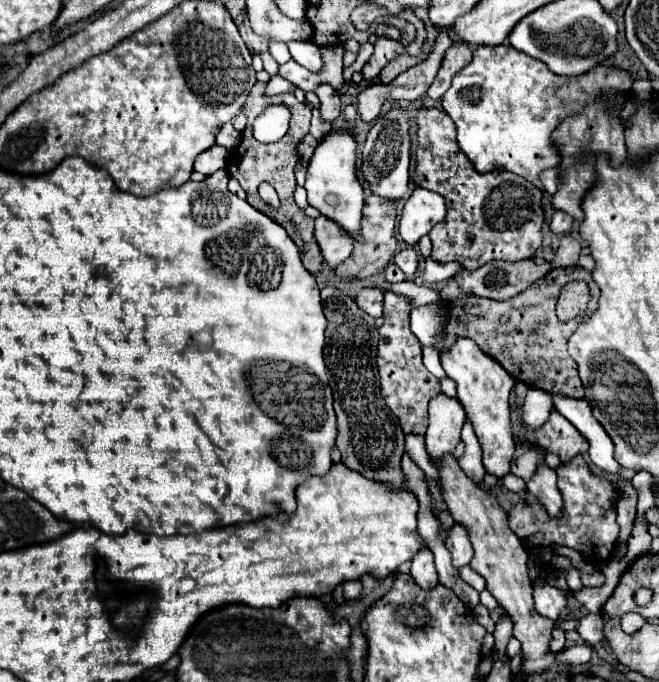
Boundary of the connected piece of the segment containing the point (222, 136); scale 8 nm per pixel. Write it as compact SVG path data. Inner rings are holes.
M231 122L225 124L225 126L219 130L219 134L217 134L217 144L219 144L219 146L225 146L227 150L233 150L239 140L241 140L241 132L237 132Z

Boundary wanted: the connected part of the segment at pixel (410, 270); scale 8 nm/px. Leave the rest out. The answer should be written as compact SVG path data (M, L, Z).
M405 248L405 250L401 250L399 254L395 254L393 262L395 262L407 276L413 276L413 274L417 272L417 262L419 262L417 250L415 250L415 248Z

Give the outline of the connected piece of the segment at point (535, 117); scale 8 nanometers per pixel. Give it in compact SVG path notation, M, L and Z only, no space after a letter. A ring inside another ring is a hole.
M479 46L473 60L461 70L443 96L443 110L457 126L457 142L479 172L509 170L541 186L539 174L557 166L561 156L553 150L553 130L559 122L585 108L585 102L609 102L621 106L627 100L633 78L627 70L599 66L581 78L553 74L545 62L513 50L513 46ZM603 80L619 80L619 86L603 86Z

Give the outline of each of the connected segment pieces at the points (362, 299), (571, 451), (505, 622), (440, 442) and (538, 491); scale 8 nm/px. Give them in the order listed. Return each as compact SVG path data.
M363 288L357 294L357 304L371 316L381 316L383 312L383 292L379 288Z
M553 410L549 422L539 426L539 430L529 430L527 426L523 426L523 430L527 442L543 448L545 452L557 454L561 462L569 462L575 454L585 454L589 449L587 440L567 418L557 414L557 410Z
M505 612L505 616L497 622L495 632L493 632L493 636L495 636L495 652L497 652L495 660L499 660L505 654L507 642L511 640L511 630L513 630L511 628L511 616Z
M439 394L429 402L429 428L425 432L425 446L435 468L439 468L439 458L455 452L463 422L465 410L457 398Z
M541 464L535 472L535 476L527 482L529 492L545 506L549 516L561 516L561 504L563 498L557 490L557 476L555 470L551 470L547 464Z

